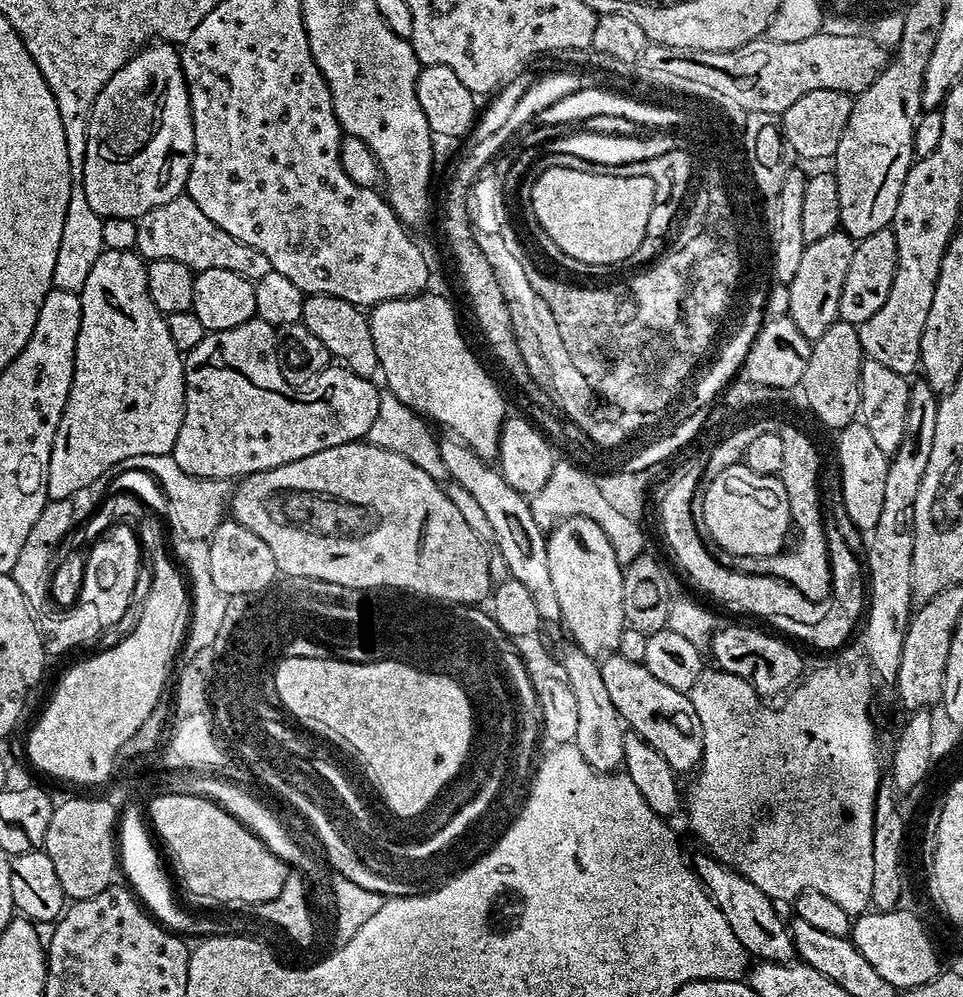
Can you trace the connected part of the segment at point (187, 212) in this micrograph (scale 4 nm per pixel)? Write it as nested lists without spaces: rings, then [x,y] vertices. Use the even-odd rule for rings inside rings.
[[[181,194],[170,202],[142,214],[136,220],[138,238],[135,251],[144,257],[145,261],[173,260],[182,262],[193,273],[214,270],[234,270],[234,274],[242,274],[242,278],[255,282],[262,274],[272,271],[270,262],[262,250],[254,250],[254,246],[246,246],[246,242],[238,242],[222,226],[210,222],[202,210],[198,210],[198,202],[188,195]]]

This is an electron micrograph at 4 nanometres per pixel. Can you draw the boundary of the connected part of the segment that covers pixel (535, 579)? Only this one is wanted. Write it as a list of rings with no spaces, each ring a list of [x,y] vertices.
[[[455,438],[440,440],[442,460],[446,462],[448,475],[455,483],[466,486],[471,496],[482,506],[486,514],[486,522],[490,522],[492,540],[496,544],[495,551],[509,568],[511,579],[522,582],[526,591],[534,598],[534,607],[538,610],[541,621],[545,625],[561,623],[562,610],[558,607],[558,597],[554,591],[554,582],[550,579],[550,560],[548,558],[548,542],[545,529],[540,528],[531,513],[529,497],[524,496],[514,486],[506,482],[499,467],[483,460],[474,450]]]

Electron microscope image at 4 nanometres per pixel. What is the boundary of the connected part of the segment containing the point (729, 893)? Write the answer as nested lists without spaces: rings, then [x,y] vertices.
[[[711,854],[703,855],[694,860],[696,876],[718,906],[718,910],[722,910],[722,918],[726,918],[726,926],[734,930],[734,938],[742,942],[749,957],[760,962],[789,963],[796,956],[796,948],[792,945],[789,925],[780,917],[780,912],[776,909],[779,907],[772,897],[766,895],[758,886],[754,886],[754,882],[750,882],[735,868],[720,863]]]

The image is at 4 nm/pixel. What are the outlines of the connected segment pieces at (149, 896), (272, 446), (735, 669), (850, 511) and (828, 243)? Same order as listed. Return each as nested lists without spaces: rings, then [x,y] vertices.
[[[122,812],[122,819],[118,824],[118,860],[122,865],[122,872],[128,875],[127,883],[142,901],[143,907],[171,931],[183,934],[185,937],[196,936],[195,938],[240,934],[245,931],[242,921],[231,920],[228,916],[198,914],[194,919],[188,920],[188,916],[180,916],[180,912],[172,908],[172,900],[168,900],[168,884],[164,884],[164,876],[160,876],[160,868],[156,868],[156,856],[152,856],[152,848],[148,848],[148,840],[144,840],[144,828],[140,828],[140,820],[136,820],[136,812]]]
[[[250,319],[242,322],[242,326],[234,326],[230,330],[218,330],[208,332],[184,356],[184,417],[182,418],[182,430],[178,430],[178,442],[174,442],[170,455],[186,474],[206,478],[207,480],[235,481],[242,476],[249,476],[262,470],[274,470],[274,466],[282,466],[286,462],[298,462],[298,458],[310,458],[318,450],[330,450],[330,446],[342,446],[353,442],[360,442],[367,437],[370,426],[374,426],[374,418],[378,418],[378,402],[382,392],[372,385],[373,381],[367,376],[354,374],[349,368],[343,366],[330,366],[322,370],[311,384],[300,387],[282,378],[282,370],[278,366],[278,354],[276,353],[276,330],[270,322],[262,322],[258,319]]]
[[[728,624],[717,627],[712,633],[710,649],[716,659],[715,667],[721,672],[729,672],[754,686],[762,697],[773,698],[781,692],[787,693],[796,687],[805,675],[804,660],[787,644],[787,639],[779,640],[768,632],[759,632],[756,628],[743,628],[740,624]]]
[[[862,422],[847,424],[839,429],[836,440],[836,456],[840,459],[840,488],[844,491],[844,512],[852,519],[856,530],[871,530],[882,514],[882,498],[886,495],[886,474],[889,457],[878,450],[878,442]]]
[[[843,230],[826,234],[826,238],[805,243],[798,274],[794,274],[791,284],[788,285],[790,290],[788,316],[794,322],[794,326],[802,330],[802,334],[809,342],[815,342],[836,323],[840,315],[838,302],[842,298],[842,282],[846,282],[846,270],[855,252],[856,244]]]

